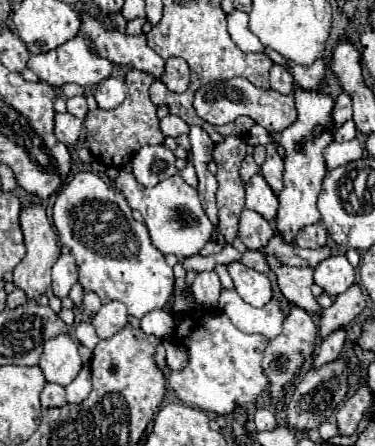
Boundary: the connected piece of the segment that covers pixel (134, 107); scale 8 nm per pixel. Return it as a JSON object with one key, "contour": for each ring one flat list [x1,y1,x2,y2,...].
{"contour":[[130,70,126,74,126,86,128,86,128,94,126,100,114,108,114,110,90,110,84,122,84,138,86,138,86,146,92,152,92,156,96,160,100,160,104,166,108,168,120,168,126,166,136,152,146,146,146,144,162,144,164,136,158,128,158,118,156,118,156,106,150,102,148,96,148,88,156,78,138,72,138,70]]}

